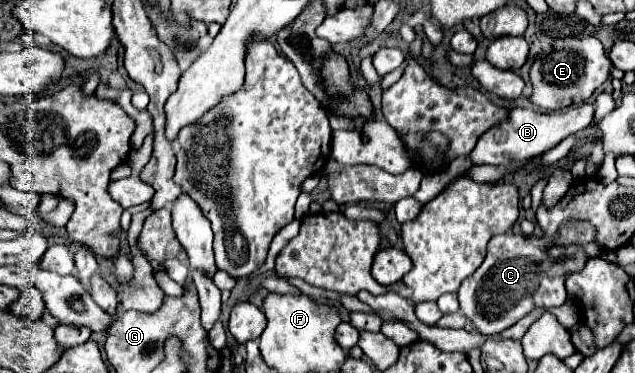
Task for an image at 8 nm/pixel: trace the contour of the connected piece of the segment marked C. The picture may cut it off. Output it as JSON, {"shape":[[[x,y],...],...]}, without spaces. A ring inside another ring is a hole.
{"shape":[[[566,221],[560,227],[560,235],[556,241],[552,239],[532,239],[518,233],[504,233],[498,237],[492,237],[488,243],[486,259],[478,267],[476,273],[472,273],[458,289],[458,301],[460,311],[472,321],[472,325],[482,335],[494,335],[522,317],[526,317],[534,307],[560,307],[566,301],[566,289],[564,289],[564,275],[570,271],[578,271],[584,267],[586,257],[582,253],[568,257],[566,263],[556,263],[546,255],[546,249],[552,245],[568,245],[568,243],[588,243],[594,241],[594,227],[588,221]]]}

